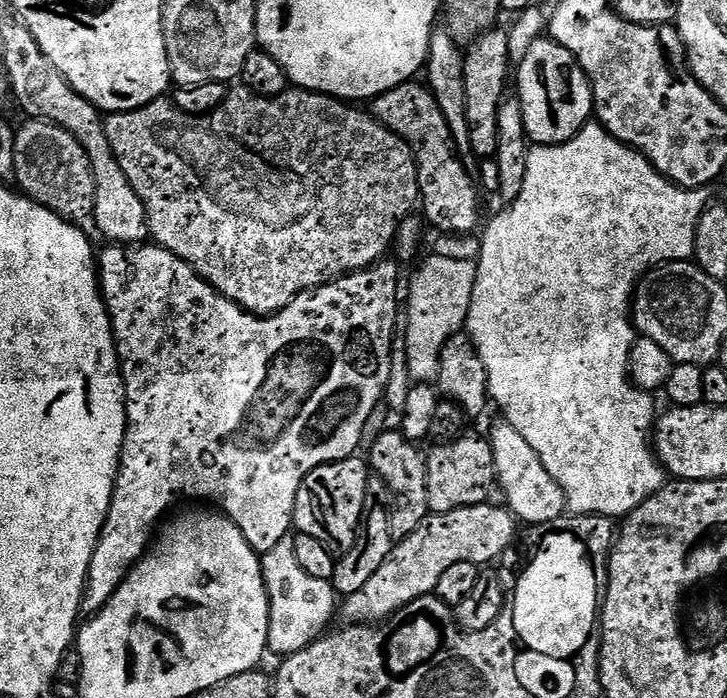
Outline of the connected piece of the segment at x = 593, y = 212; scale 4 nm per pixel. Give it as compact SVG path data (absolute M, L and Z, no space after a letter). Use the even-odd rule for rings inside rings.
M589 122L585 124L584 129L578 133L572 140L567 140L565 144L541 144L539 146L529 147L528 161L526 162L526 182L522 182L522 194L518 194L518 198L514 198L507 205L505 212L500 212L492 221L483 229L484 241L480 244L480 256L476 260L476 281L474 282L474 294L470 302L470 310L468 311L468 322L466 332L472 338L472 343L476 347L477 354L481 356L482 364L486 368L488 375L488 395L493 405L504 411L503 419L510 425L514 426L514 430L518 430L518 434L522 434L522 438L526 438L526 442L530 442L530 447L534 450L534 454L538 454L538 458L542 458L542 466L546 466L546 470L550 470L550 478L554 478L554 482L558 482L558 486L564 491L564 502L569 513L575 515L598 515L611 518L623 518L629 512L633 512L638 506L642 506L642 502L646 502L656 493L659 488L663 488L666 483L666 472L662 467L655 451L654 451L654 425L658 419L658 411L656 412L656 404L649 393L644 392L632 383L631 376L628 375L628 363L630 362L630 354L632 347L636 345L638 333L632 323L630 315L632 311L632 298L636 290L640 277L650 269L655 268L658 264L667 264L673 260L693 259L696 251L696 231L700 225L700 219L703 216L704 209L710 204L708 199L710 194L708 188L680 188L673 184L672 181L665 178L659 170L652 165L651 160L647 160L645 156L636 151L634 148L623 144L621 140L616 140L605 130L603 124L599 122Z

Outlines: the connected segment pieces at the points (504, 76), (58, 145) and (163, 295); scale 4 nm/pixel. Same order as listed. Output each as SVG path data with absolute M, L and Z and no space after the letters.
M495 28L484 32L469 45L464 59L464 81L466 82L466 118L470 126L470 146L478 157L495 157L498 146L498 112L506 99L504 87L510 84L512 63L509 58L509 36L507 29Z
M30 118L26 122L17 129L15 138L15 183L25 195L54 210L63 220L89 221L96 205L97 182L88 152L69 131L52 121Z
M148 242L143 246L108 246L104 253L99 253L100 291L104 293L104 303L108 305L108 317L112 320L112 332L116 336L116 352L120 356L124 373L128 429L124 435L124 448L120 452L120 471L116 473L110 510L106 514L104 529L90 562L88 585L84 588L82 601L85 613L98 613L106 606L106 602L110 602L118 586L130 575L132 568L153 543L158 525L169 515L168 508L174 507L180 499L209 500L212 503L209 505L212 506L224 504L223 515L236 523L248 545L257 554L273 550L282 538L293 531L296 495L302 482L318 466L357 455L356 447L364 436L364 427L375 414L376 407L384 396L384 387L392 376L392 335L396 332L396 287L400 284L401 265L388 263L377 262L370 268L340 276L330 284L321 284L310 292L295 296L280 312L263 317L247 312L233 300L228 300L215 288L211 288L185 260L155 243Z

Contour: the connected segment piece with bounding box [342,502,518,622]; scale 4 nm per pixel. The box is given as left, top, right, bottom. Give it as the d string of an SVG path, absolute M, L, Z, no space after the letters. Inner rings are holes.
M495 503L479 504L459 508L453 512L437 512L414 530L405 540L399 541L392 552L378 566L378 574L362 586L353 596L343 601L345 621L383 622L400 608L405 608L423 596L435 593L438 578L458 562L470 562L477 566L488 566L516 540L518 521L507 507L495 508Z

